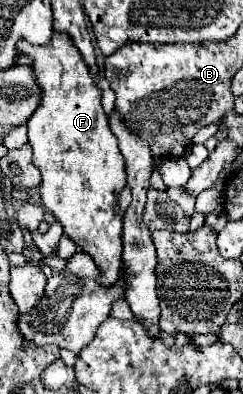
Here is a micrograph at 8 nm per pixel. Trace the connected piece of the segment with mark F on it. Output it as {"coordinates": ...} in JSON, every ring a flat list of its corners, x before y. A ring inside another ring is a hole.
{"coordinates":[[54,34,54,40,48,46,18,44,18,48,32,58,32,70,42,88,42,104,28,120,28,140,34,148,32,162,42,172,42,204,60,222,64,234,96,262,100,270,98,284,114,286,122,264,122,212,118,208,118,194,126,186,126,172,118,142,114,140,108,118,100,106,100,90,86,70,86,64,82,64,82,56,78,56,78,50,66,40,66,36]]}

